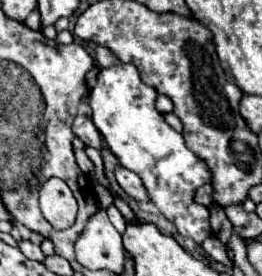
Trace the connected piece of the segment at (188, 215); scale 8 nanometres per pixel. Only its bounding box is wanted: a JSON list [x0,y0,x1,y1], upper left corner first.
[90,64,212,244]

